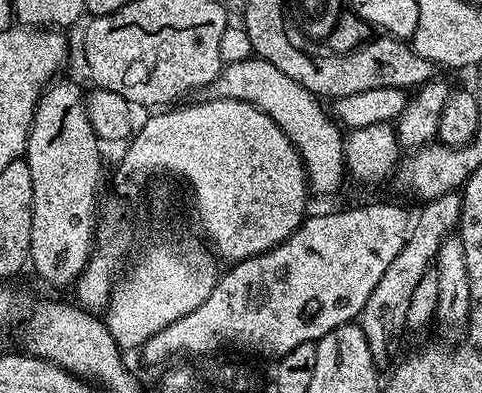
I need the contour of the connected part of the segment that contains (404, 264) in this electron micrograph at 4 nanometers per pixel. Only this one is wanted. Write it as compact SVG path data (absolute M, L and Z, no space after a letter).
M458 191L444 193L429 200L423 207L426 208L413 220L410 234L400 253L396 253L396 258L389 263L388 269L384 269L384 277L380 277L376 289L372 289L372 297L364 301L364 307L356 318L358 328L364 337L368 337L368 349L372 349L375 364L382 369L391 366L390 358L398 347L398 338L402 331L407 330L408 305L416 285L420 285L420 281L431 270L440 245L462 221L462 197Z

